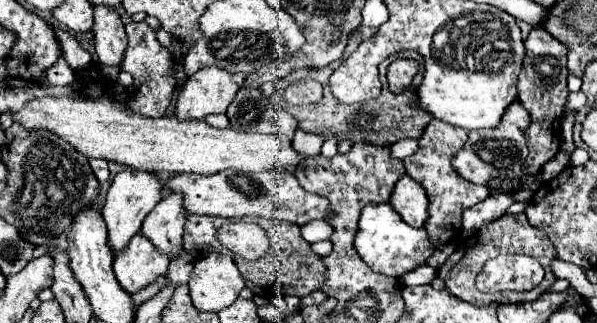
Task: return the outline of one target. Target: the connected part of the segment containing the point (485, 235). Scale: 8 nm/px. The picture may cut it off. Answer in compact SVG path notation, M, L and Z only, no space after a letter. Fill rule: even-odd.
M505 214L501 218L497 218L493 224L483 226L475 236L469 238L469 242L465 240L449 258L447 262L437 270L437 276L441 276L447 284L447 290L455 296L459 296L465 302L471 302L475 306L485 306L489 302L530 302L537 300L550 286L557 280L557 276L553 276L551 270L551 262L555 260L555 246L551 244L551 240L547 240L547 232L541 232L541 228L531 228L531 224L527 224L527 216L525 214ZM524 254L531 256L535 260L539 260L539 264L543 264L545 275L541 283L531 291L526 292L497 292L497 294L483 294L475 288L475 276L481 272L483 264L491 258L497 256Z

